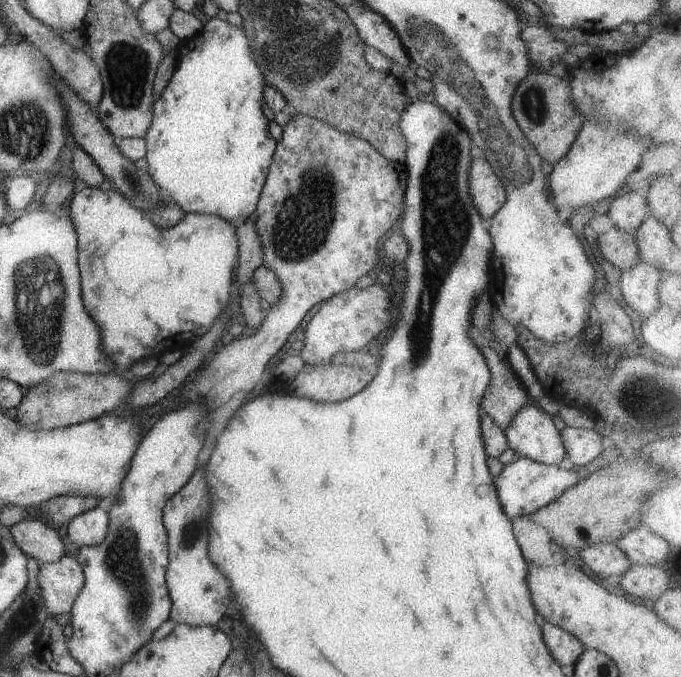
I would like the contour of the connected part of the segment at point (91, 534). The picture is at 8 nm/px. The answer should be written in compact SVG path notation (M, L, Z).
M93 507L74 516L67 525L66 534L69 540L79 547L90 547L105 536L108 525L108 514L99 507Z

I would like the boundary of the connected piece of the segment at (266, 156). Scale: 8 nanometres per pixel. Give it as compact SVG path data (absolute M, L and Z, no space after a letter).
M215 17L207 20L205 26L195 36L180 41L177 44L177 50L176 67L166 82L165 88L163 88L159 96L152 102L150 125L143 136L146 144L144 157L148 164L146 171L152 178L152 181L159 188L165 188L171 194L171 200L180 208L183 208L185 212L217 214L217 216L221 216L223 220L226 220L234 227L239 226L247 220L247 217L253 210L256 210L256 204L260 195L259 192L261 192L261 186L265 182L267 168L271 164L272 154L276 145L275 139L267 132L268 120L263 118L263 113L261 112L261 104L263 103L262 90L265 86L264 78L256 62L253 60L244 30L240 26L230 26L227 21L222 21Z

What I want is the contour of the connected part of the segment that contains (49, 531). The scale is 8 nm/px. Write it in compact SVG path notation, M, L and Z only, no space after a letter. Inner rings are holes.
M25 517L9 527L15 544L39 563L55 562L63 555L63 542L56 528L34 517Z

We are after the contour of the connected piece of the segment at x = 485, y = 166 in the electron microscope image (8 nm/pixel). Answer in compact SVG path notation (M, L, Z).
M485 158L470 160L468 191L482 219L491 218L506 199L500 180Z

